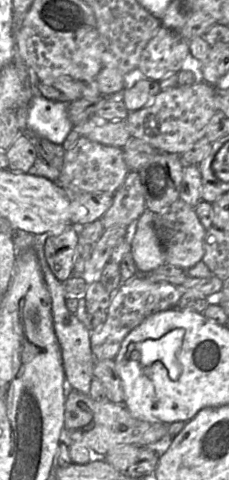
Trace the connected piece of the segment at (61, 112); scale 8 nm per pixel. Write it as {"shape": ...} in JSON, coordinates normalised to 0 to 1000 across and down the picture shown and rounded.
{"shape":[[[153,196],[122,221],[122,273],[271,302],[323,265],[297,244],[301,217]]]}

